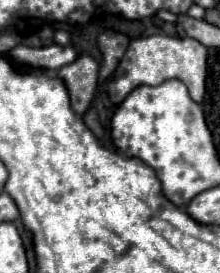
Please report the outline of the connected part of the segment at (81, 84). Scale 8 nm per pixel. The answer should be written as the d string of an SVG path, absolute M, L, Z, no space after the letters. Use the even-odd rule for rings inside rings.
M79 55L75 63L63 65L57 71L59 79L65 83L69 97L71 97L71 107L77 115L83 115L85 109L91 103L91 97L97 87L97 63L89 55Z

